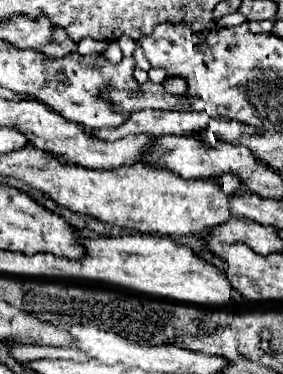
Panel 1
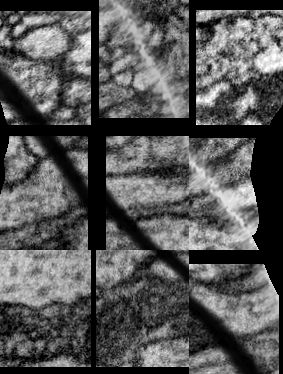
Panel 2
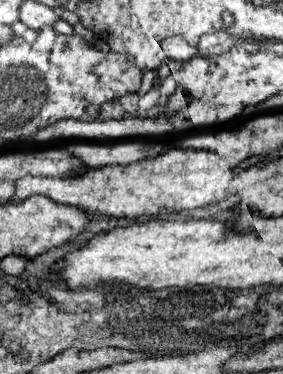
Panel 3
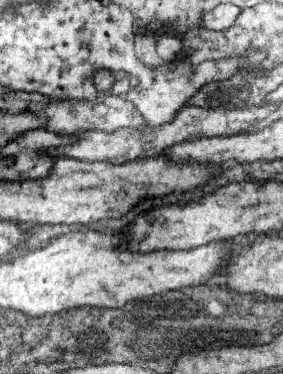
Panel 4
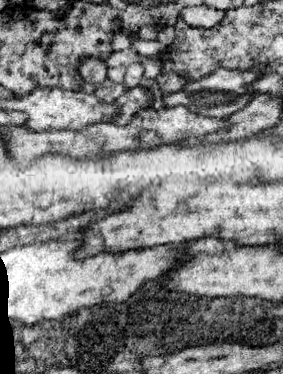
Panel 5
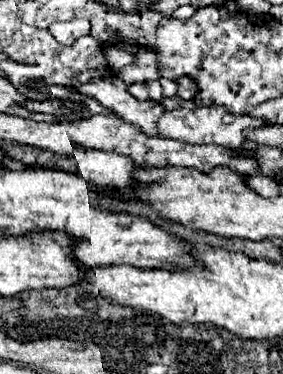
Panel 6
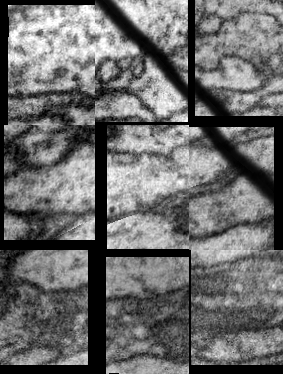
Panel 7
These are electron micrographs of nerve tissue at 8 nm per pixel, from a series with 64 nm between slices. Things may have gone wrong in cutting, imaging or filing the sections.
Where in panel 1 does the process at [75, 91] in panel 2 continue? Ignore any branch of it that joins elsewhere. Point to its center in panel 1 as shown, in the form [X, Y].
[173, 85]

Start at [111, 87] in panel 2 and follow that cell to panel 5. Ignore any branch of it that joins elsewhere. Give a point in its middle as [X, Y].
[109, 91]

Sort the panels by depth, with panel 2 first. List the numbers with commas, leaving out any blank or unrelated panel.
2, 5, 6, 4, 7, 1, 3

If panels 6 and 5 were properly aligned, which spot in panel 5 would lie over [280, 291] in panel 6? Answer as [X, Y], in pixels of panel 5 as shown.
[15, 274]

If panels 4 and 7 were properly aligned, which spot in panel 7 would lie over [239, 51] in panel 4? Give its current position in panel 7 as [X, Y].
[220, 60]

